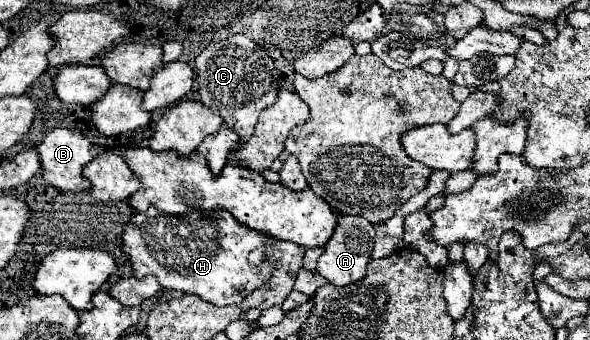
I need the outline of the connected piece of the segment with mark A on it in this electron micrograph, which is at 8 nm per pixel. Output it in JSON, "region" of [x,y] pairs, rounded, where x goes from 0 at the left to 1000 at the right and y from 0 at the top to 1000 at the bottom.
{"region":[[[581,629],[575,635],[571,671],[561,706],[551,718],[551,741],[541,753],[537,800],[568,841],[588,841],[588,835],[608,829],[612,818],[619,818],[632,718],[636,718],[636,665],[625,659],[615,635]]]}

